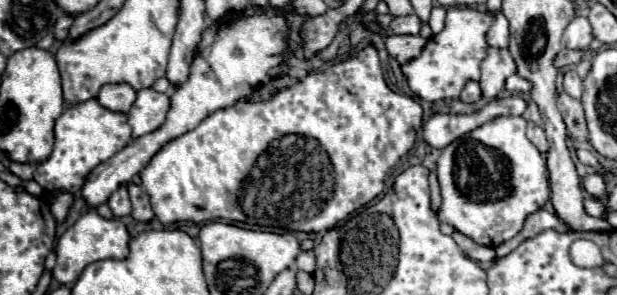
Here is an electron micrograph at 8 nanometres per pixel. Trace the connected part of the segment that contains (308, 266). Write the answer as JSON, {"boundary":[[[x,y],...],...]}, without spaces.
{"boundary":[[[300,252],[298,258],[296,258],[296,268],[298,270],[304,270],[308,274],[314,272],[314,266],[316,266],[316,256],[314,252]]]}

